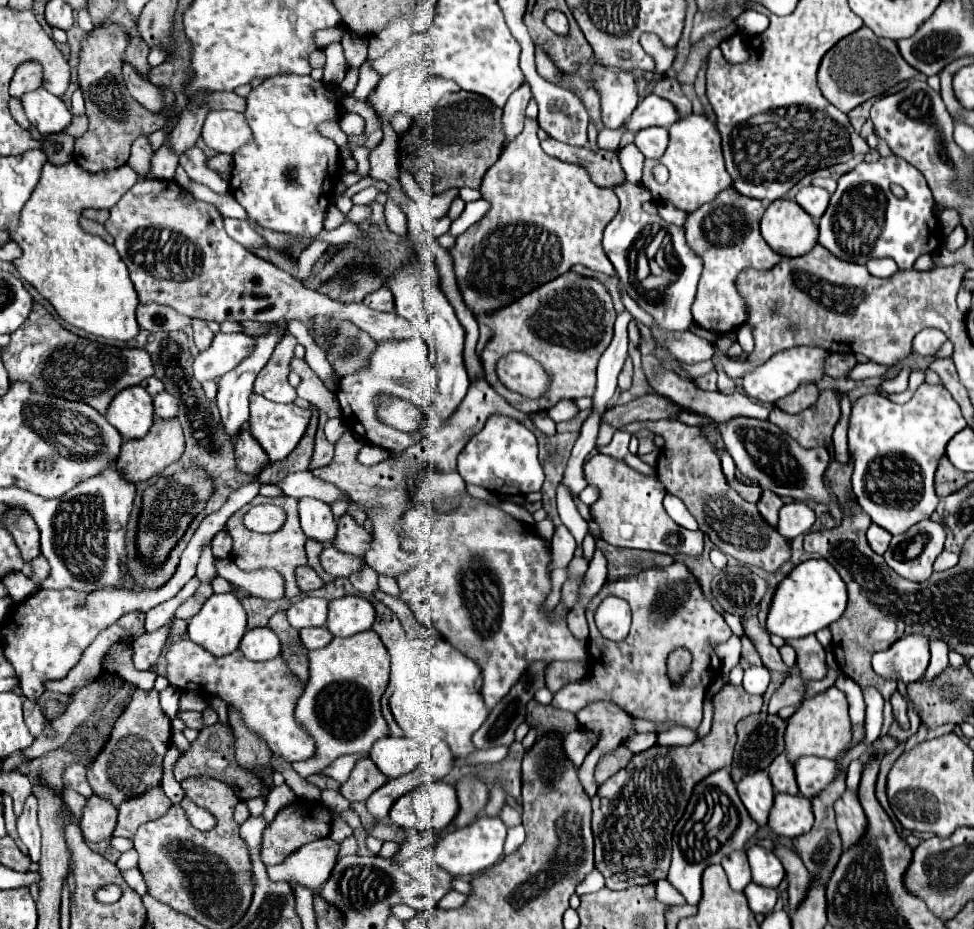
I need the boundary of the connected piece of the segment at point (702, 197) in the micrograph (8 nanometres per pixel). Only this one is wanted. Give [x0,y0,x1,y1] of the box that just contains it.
[642,114,732,212]

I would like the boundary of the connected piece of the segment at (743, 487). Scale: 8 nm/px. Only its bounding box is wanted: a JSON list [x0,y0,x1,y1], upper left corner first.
[734,482,762,504]

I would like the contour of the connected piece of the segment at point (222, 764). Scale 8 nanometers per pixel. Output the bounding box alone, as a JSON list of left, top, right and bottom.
[174,724,262,800]

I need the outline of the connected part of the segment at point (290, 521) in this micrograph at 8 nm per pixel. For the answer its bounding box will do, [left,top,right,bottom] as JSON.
[226,496,306,598]

